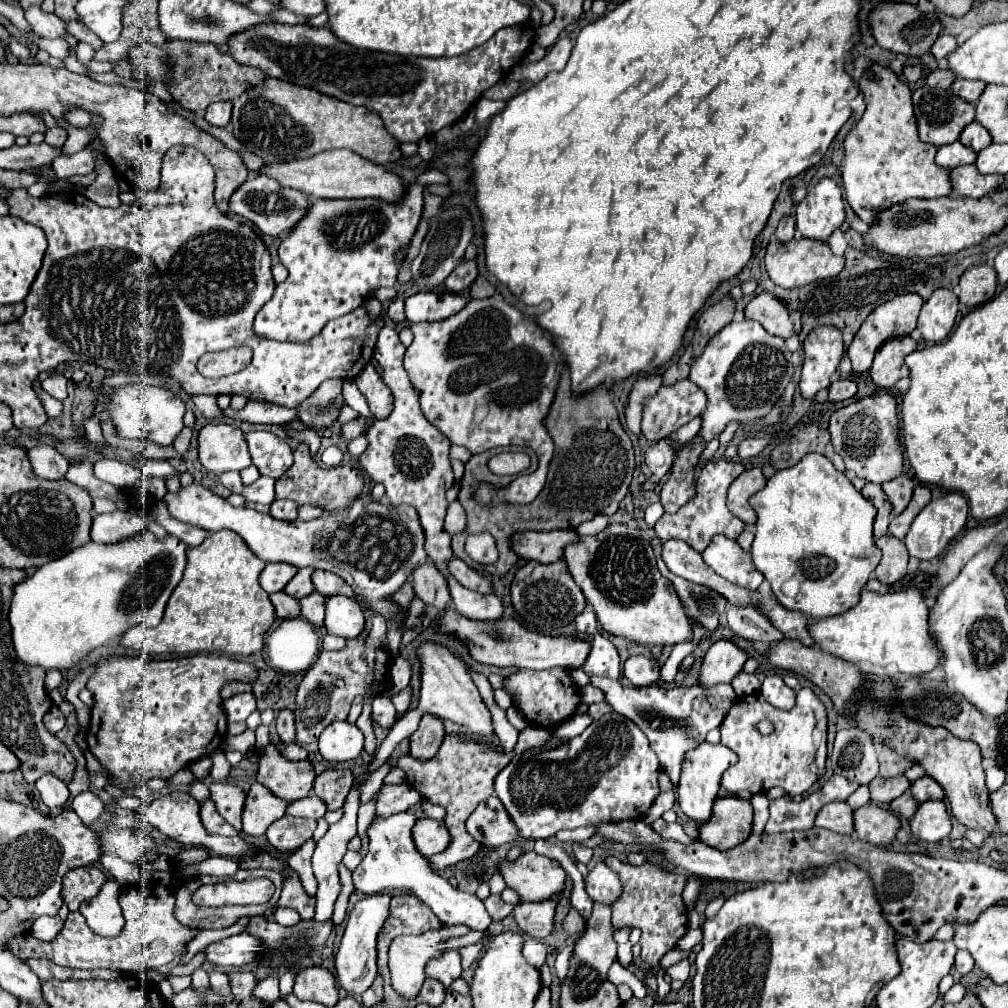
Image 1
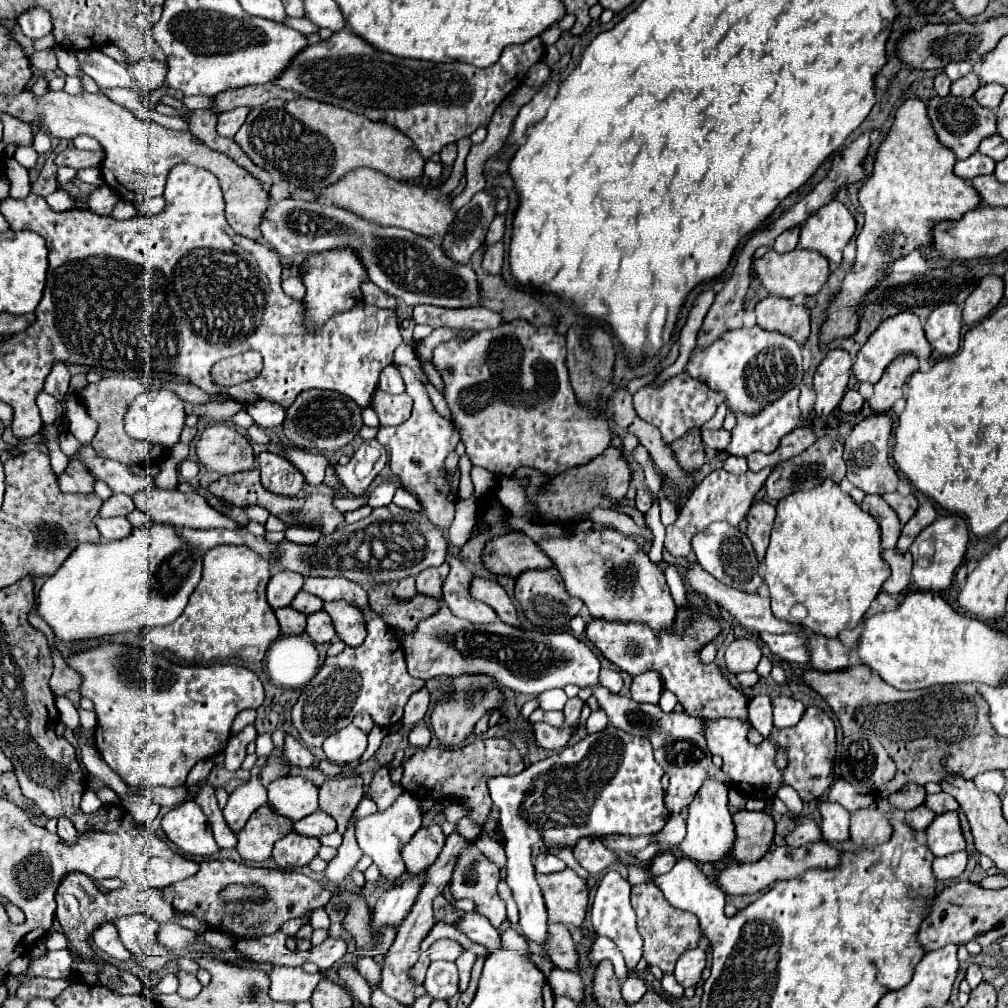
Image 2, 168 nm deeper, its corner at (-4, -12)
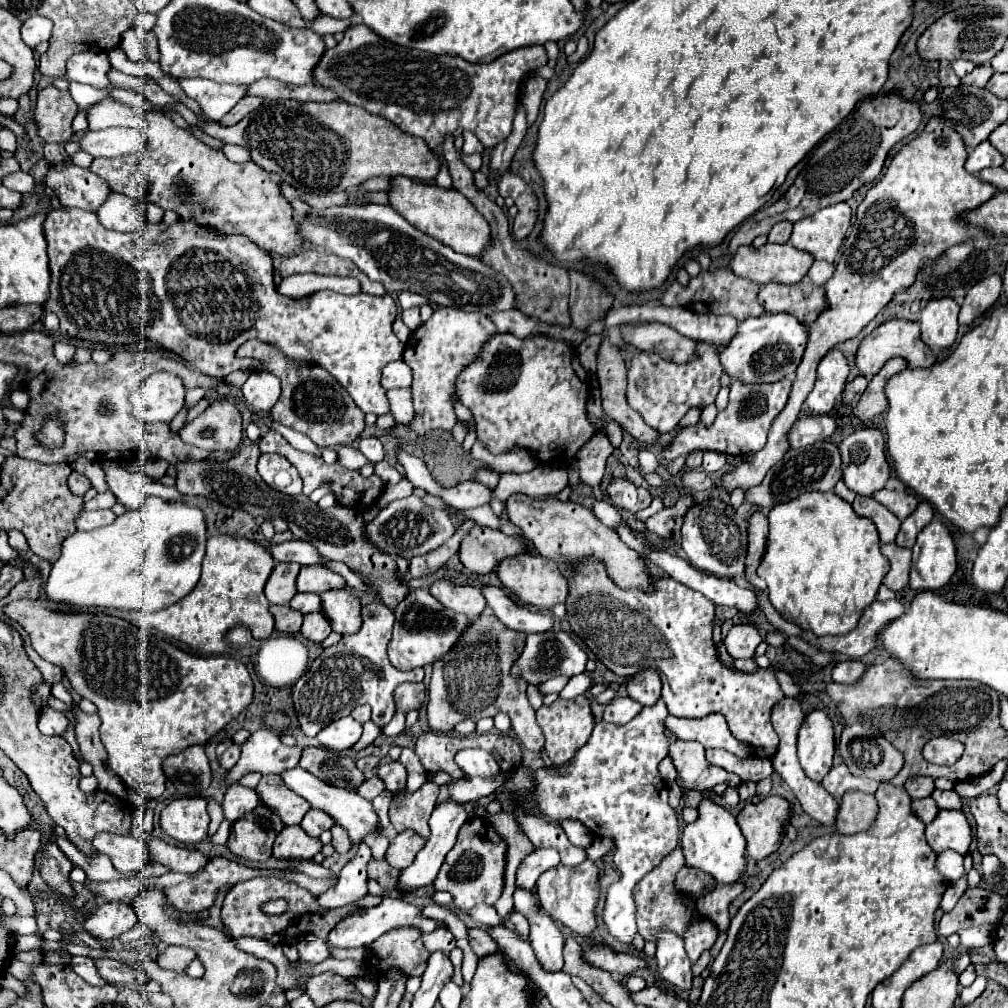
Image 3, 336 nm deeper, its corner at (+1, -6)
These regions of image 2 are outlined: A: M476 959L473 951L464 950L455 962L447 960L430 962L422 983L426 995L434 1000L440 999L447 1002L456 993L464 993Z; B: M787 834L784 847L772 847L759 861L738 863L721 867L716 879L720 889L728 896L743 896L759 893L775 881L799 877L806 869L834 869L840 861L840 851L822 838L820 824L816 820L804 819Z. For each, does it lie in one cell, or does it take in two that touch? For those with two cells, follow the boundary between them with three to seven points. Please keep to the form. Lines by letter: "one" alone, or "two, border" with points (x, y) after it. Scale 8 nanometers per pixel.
A: two, border (455, 962), (458, 977), (458, 991)
B: two, border (822, 839), (800, 846), (786, 845)

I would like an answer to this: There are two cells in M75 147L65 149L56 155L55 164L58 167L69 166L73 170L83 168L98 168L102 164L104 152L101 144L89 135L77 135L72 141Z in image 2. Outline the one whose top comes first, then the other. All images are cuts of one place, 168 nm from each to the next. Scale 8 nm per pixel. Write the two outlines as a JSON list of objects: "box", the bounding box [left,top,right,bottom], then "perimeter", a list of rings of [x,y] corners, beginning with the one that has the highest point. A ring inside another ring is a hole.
[{"box":[72,135,102,150],"perimeter":[[[77,135],[72,142],[75,145],[74,148],[80,150],[102,150],[101,144],[89,135]]]},{"box":[55,148,105,170],"perimeter":[[[69,148],[56,155],[55,164],[58,167],[69,166],[73,170],[83,168],[98,168],[105,158],[102,150],[80,150]]]}]

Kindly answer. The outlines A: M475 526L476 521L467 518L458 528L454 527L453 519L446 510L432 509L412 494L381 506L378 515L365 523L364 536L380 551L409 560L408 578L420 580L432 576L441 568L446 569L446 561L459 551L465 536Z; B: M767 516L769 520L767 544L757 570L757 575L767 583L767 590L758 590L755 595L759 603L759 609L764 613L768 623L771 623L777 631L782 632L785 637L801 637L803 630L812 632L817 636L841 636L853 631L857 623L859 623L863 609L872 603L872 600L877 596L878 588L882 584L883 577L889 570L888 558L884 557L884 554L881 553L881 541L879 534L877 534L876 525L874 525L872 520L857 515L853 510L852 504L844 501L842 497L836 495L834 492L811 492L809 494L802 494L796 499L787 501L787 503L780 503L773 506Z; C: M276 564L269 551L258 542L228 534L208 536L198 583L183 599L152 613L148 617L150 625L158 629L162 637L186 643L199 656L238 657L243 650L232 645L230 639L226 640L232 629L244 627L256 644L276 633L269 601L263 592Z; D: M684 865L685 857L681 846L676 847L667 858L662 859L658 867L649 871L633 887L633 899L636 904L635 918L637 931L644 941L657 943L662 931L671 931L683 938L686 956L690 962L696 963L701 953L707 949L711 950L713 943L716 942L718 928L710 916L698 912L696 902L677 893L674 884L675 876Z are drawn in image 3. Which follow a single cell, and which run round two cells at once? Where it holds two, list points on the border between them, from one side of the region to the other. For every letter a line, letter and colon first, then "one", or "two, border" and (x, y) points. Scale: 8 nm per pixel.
A: two, border (457, 528), (439, 546), (409, 560)
B: two, border (767, 590), (769, 601), (774, 608), (784, 618), (794, 622), (803, 629)
C: one
D: two, border (705, 916), (695, 921), (683, 933), (683, 937)

